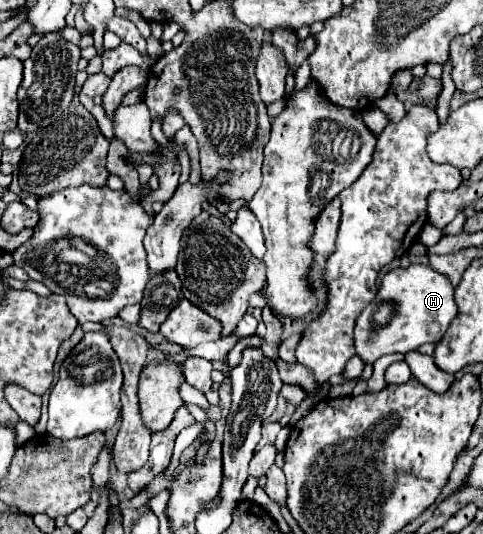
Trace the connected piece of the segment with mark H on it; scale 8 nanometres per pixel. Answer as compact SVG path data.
M410 264L408 268L394 268L382 278L376 298L364 308L354 330L356 354L372 364L390 352L410 352L426 342L438 342L454 316L458 306L454 300L454 286L448 276L434 272L428 264Z

